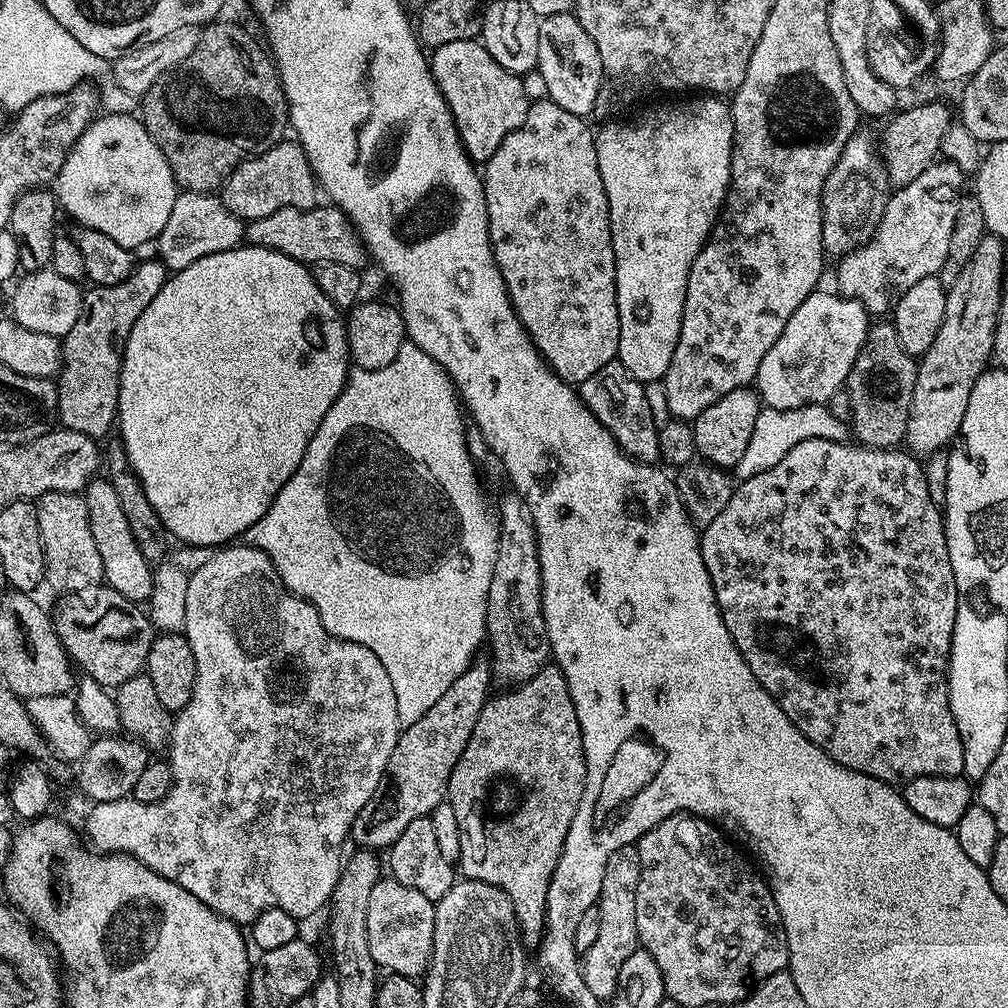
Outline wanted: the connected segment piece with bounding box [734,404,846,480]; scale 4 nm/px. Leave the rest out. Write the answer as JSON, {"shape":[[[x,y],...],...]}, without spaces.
{"shape":[[[807,404],[794,410],[774,410],[761,407],[758,422],[754,422],[754,434],[750,434],[750,442],[738,458],[734,469],[740,480],[749,480],[754,474],[762,474],[762,470],[770,470],[770,466],[778,466],[798,442],[806,442],[810,438],[843,441],[846,436],[846,424],[831,412],[828,404]]]}

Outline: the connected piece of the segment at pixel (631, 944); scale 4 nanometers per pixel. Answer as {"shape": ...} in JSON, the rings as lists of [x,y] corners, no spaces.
{"shape":[[[636,844],[622,846],[614,854],[610,854],[610,862],[606,862],[606,874],[602,878],[602,890],[598,907],[600,925],[598,938],[594,938],[594,946],[590,946],[582,956],[582,971],[586,986],[590,986],[590,994],[594,994],[601,1002],[611,1001],[618,986],[618,970],[622,970],[622,962],[637,951],[636,938],[636,887],[640,877],[639,850]]]}

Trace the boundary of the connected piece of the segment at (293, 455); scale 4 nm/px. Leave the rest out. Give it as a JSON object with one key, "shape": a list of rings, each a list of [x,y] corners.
{"shape":[[[237,246],[225,252],[203,256],[198,258],[198,262],[190,262],[190,266],[186,266],[180,272],[172,272],[167,282],[162,286],[162,290],[158,290],[158,294],[154,294],[154,302],[150,302],[150,306],[146,306],[146,310],[142,310],[142,318],[138,318],[130,330],[128,341],[124,347],[124,361],[120,367],[120,389],[118,390],[118,410],[116,411],[118,437],[121,443],[124,444],[129,466],[132,468],[133,475],[140,480],[142,490],[145,491],[150,506],[154,508],[158,518],[164,524],[165,533],[172,538],[177,536],[180,542],[183,542],[185,545],[193,548],[207,548],[209,550],[215,549],[217,546],[227,545],[229,542],[243,537],[247,533],[248,528],[254,526],[254,522],[258,522],[258,518],[262,518],[262,514],[266,514],[266,510],[270,510],[278,490],[282,490],[282,486],[286,486],[286,482],[294,474],[294,470],[298,470],[298,466],[310,446],[310,438],[314,438],[318,426],[322,426],[322,418],[326,418],[326,410],[330,410],[330,406],[334,406],[338,394],[347,384],[349,371],[348,329],[345,317],[342,315],[341,309],[336,308],[334,302],[330,302],[330,298],[326,298],[326,294],[322,294],[322,290],[318,290],[318,282],[314,282],[309,265],[300,264],[294,258],[290,258],[286,254],[278,254],[269,248]]]}

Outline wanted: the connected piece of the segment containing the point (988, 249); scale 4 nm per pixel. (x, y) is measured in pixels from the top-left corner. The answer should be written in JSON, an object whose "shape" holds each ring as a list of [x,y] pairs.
{"shape":[[[984,235],[962,274],[954,278],[954,286],[946,289],[948,297],[942,326],[930,350],[926,350],[918,360],[912,412],[908,416],[908,432],[903,438],[907,451],[917,458],[932,456],[939,448],[947,449],[956,439],[962,418],[966,418],[970,390],[974,390],[974,382],[984,375],[993,359],[1000,291],[1006,283],[1004,248],[1005,241],[999,237]]]}

